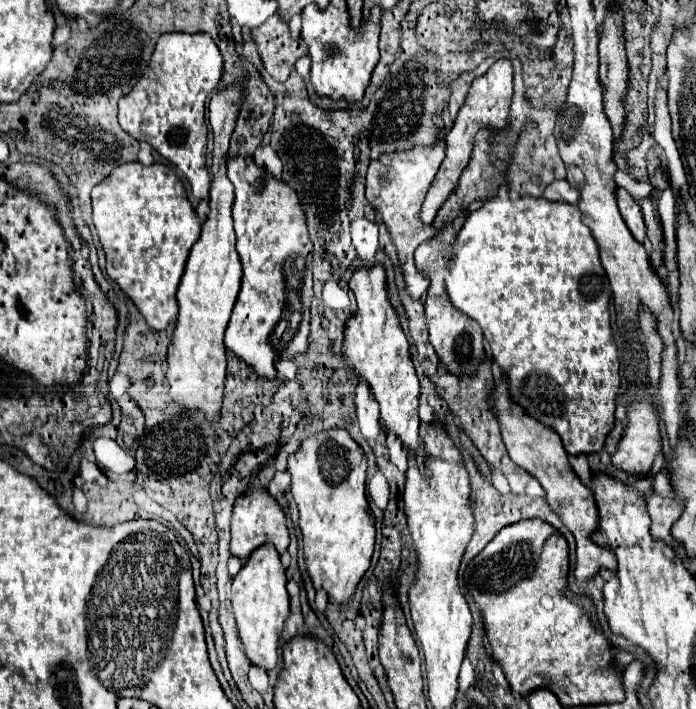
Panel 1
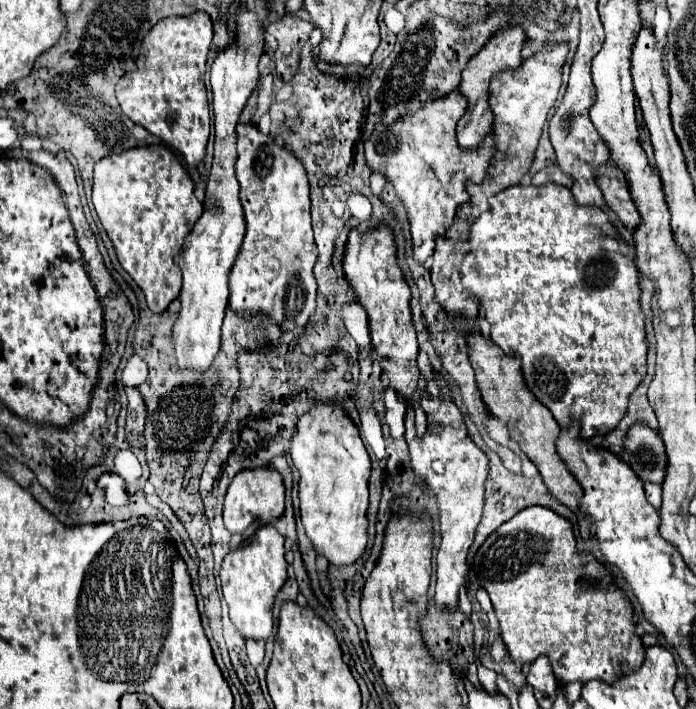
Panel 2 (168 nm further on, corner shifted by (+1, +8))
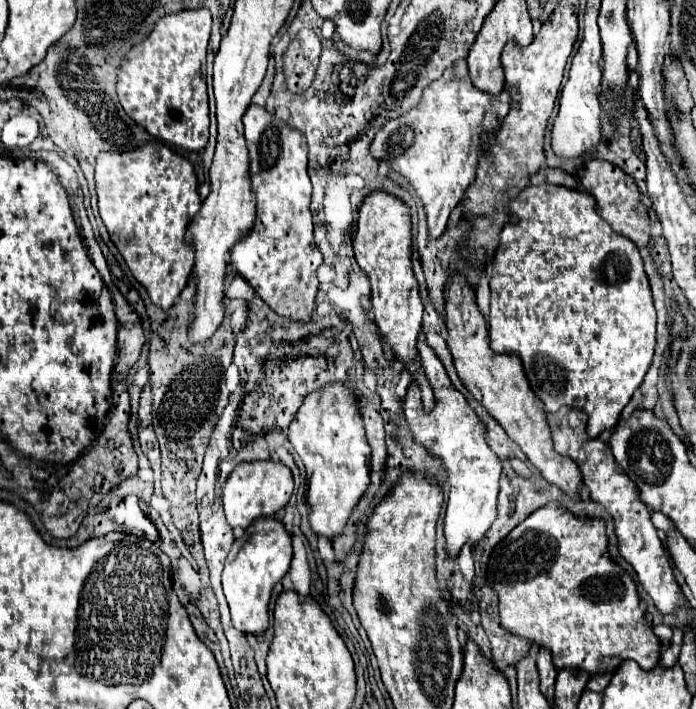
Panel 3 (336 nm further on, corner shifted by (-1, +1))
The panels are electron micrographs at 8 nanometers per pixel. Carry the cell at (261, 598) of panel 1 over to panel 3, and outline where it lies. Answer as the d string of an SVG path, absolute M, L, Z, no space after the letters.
M274 517L256 519L248 529L248 539L222 571L222 587L230 605L232 623L244 633L264 633L268 627L268 603L274 585L288 573L292 561L290 533Z

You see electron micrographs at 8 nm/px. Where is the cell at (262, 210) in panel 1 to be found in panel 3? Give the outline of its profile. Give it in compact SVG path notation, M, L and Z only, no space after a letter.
M250 105L244 113L244 133L250 151L250 175L252 189L258 199L256 221L254 227L232 247L232 265L236 271L254 287L254 291L282 317L294 321L310 319L314 311L314 299L318 291L318 267L322 265L322 253L314 243L314 227L312 227L312 183L308 179L308 145L304 135L278 119L274 113L268 113L262 105Z

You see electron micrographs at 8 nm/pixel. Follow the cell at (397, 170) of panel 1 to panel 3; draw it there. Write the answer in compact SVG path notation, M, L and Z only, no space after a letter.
M460 59L424 89L416 107L398 119L390 119L378 131L370 153L380 161L388 161L418 191L424 201L430 237L438 237L446 229L450 213L476 177L480 133L498 131L514 101L518 101L516 85L504 85L500 95L484 93L472 85L466 59Z

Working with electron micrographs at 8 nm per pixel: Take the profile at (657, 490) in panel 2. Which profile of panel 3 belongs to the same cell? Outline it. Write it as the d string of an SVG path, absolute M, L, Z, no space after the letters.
M652 513L652 521L654 521L654 527L656 527L658 531L662 531L664 535L668 535L670 529L674 527L672 521L670 521L666 515L662 515L662 513Z

